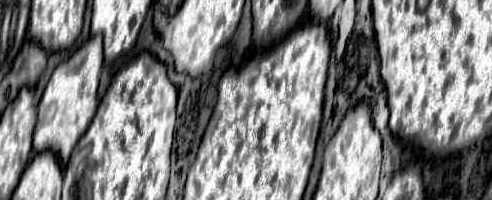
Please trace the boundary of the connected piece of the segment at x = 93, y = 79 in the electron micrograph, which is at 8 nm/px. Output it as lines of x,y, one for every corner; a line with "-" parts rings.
91,35
67,61
61,61
49,77
49,83
39,101
39,119
33,135
33,151
39,153
43,149
57,153
57,157
67,163
75,141
87,131
91,117
95,115
99,97
99,73
103,67
103,45
99,35

